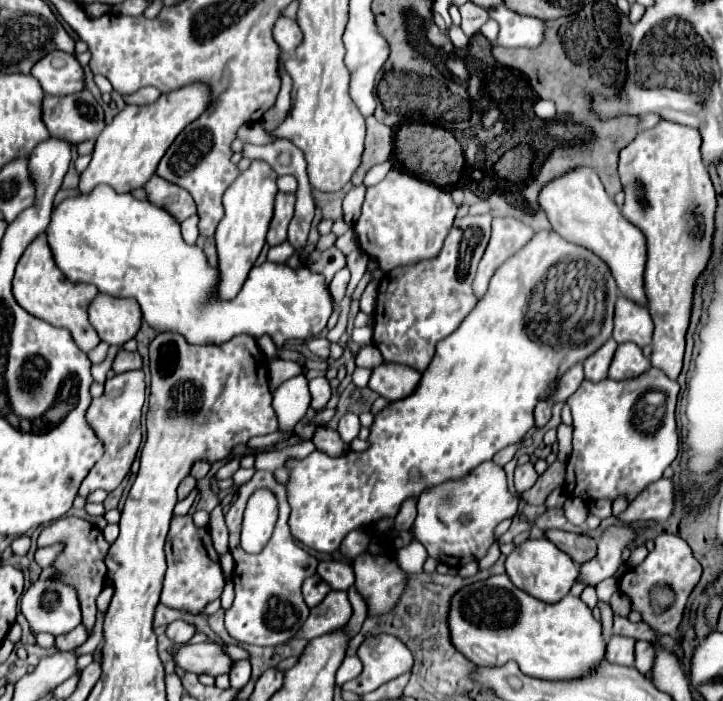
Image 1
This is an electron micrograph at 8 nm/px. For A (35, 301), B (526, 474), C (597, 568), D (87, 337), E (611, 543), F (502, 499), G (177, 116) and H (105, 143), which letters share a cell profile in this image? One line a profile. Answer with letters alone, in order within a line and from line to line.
A D
B
C E
F
G H

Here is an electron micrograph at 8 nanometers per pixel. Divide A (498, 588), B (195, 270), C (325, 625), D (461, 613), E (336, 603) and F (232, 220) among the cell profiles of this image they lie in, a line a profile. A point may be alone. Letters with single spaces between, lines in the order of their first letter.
A D
B
C E
F

